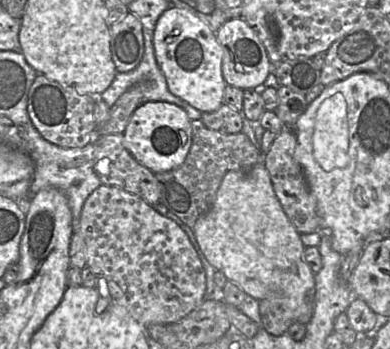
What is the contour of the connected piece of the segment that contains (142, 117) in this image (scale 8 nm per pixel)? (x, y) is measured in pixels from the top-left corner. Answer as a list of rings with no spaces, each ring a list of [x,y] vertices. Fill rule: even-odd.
[[[164,101],[144,102],[133,112],[123,133],[130,154],[153,173],[170,171],[186,159],[192,144],[191,120],[185,110]]]

